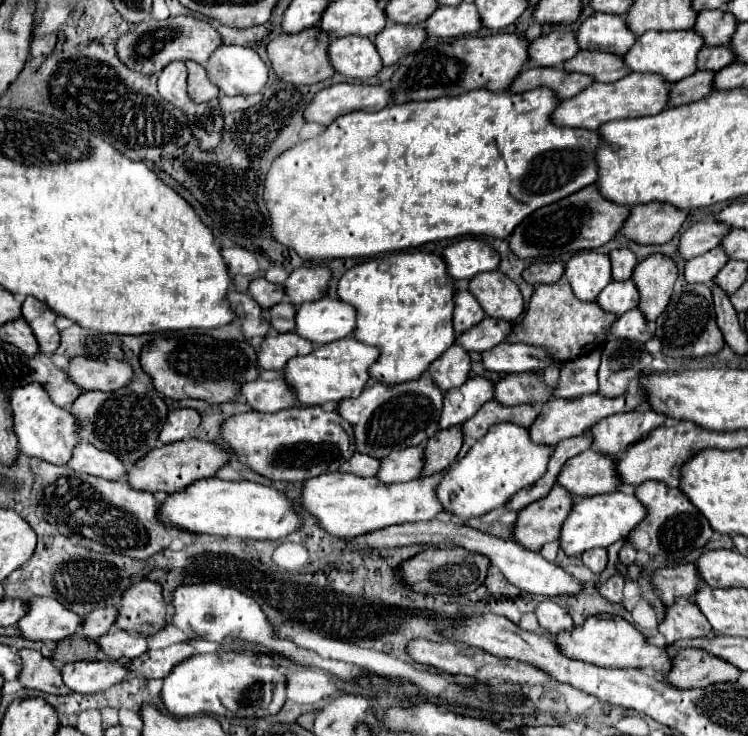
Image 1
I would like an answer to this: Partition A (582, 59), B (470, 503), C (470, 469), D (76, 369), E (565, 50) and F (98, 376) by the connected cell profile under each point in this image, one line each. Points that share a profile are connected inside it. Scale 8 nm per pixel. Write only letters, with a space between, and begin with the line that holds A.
A
B C
D F
E

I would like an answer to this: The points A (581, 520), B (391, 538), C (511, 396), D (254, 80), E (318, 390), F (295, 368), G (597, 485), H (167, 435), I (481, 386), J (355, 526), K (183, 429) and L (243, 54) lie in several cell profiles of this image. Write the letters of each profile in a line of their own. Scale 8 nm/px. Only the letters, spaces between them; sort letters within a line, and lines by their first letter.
A
B
C
D L
E F
G
H K
I
J

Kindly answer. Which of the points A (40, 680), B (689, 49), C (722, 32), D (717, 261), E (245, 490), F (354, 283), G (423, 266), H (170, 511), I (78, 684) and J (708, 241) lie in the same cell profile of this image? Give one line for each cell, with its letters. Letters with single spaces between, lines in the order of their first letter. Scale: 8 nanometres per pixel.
A
B
C
D
E H
F G
I
J

